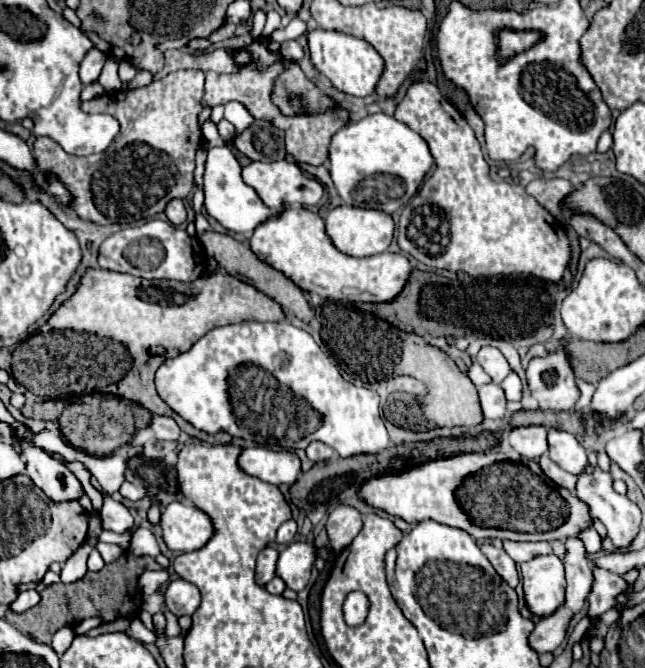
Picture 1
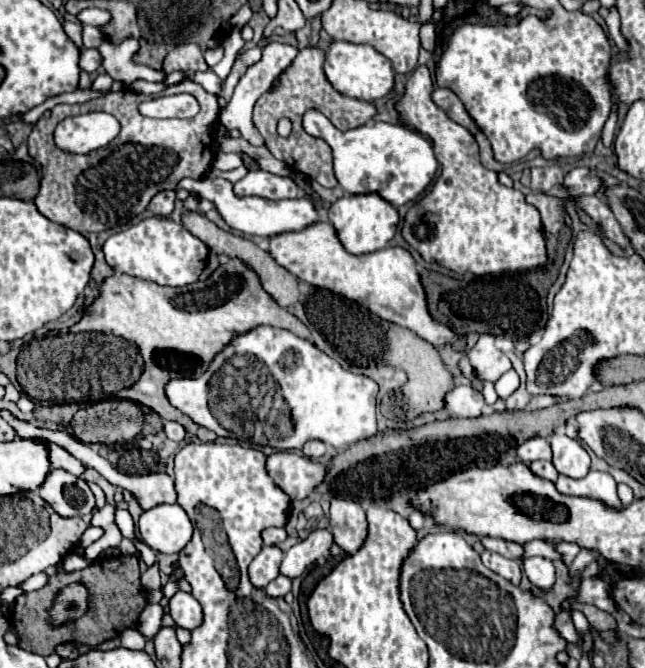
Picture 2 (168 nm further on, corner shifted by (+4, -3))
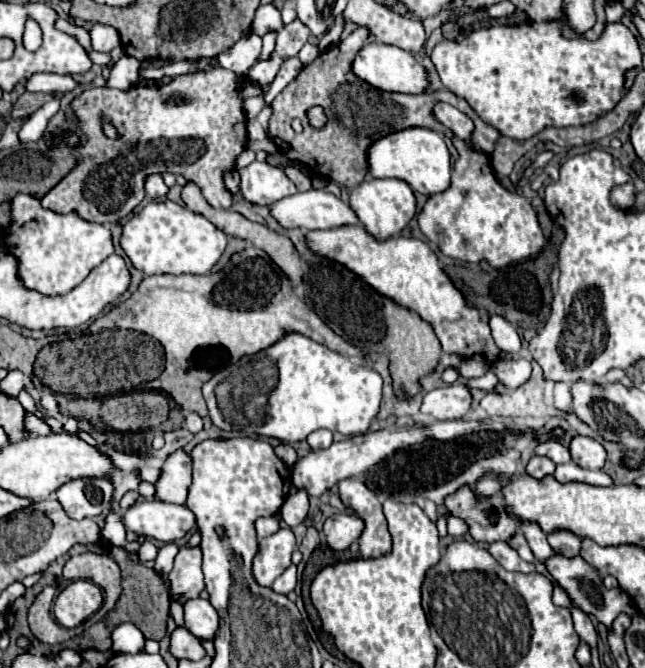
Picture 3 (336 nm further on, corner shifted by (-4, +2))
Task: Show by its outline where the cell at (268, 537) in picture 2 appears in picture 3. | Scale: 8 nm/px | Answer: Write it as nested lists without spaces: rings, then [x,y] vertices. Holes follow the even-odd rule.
[[[258,518],[256,520],[256,532],[258,532],[258,538],[266,538],[270,534],[276,534],[280,530],[280,520],[278,518]]]

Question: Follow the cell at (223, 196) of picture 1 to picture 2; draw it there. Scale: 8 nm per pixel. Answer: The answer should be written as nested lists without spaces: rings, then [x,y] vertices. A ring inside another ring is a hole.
[[[182,179],[178,185],[178,189],[186,189],[188,191],[196,191],[200,193],[204,199],[210,199],[216,209],[220,211],[220,215],[224,217],[224,221],[232,227],[238,229],[246,235],[262,235],[262,237],[274,237],[280,233],[288,233],[288,231],[300,231],[306,229],[314,223],[320,221],[320,213],[314,205],[312,199],[308,197],[296,197],[296,199],[280,199],[280,201],[270,201],[270,199],[262,199],[262,197],[236,197],[232,191],[232,183],[226,179]]]

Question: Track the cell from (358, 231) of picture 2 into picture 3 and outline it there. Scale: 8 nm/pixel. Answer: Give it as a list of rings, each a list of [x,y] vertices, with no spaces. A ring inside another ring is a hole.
[[[364,180],[356,188],[350,190],[350,208],[362,222],[368,234],[372,234],[378,242],[388,240],[404,230],[404,226],[412,220],[416,212],[416,198],[410,186],[402,180]]]

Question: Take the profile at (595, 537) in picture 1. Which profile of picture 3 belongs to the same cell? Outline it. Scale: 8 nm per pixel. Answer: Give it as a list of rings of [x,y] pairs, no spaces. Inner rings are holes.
[[[566,530],[552,532],[548,536],[548,542],[558,554],[562,554],[566,558],[574,558],[574,554],[580,554],[580,542],[582,540],[578,536],[574,536],[572,532],[566,532]]]

